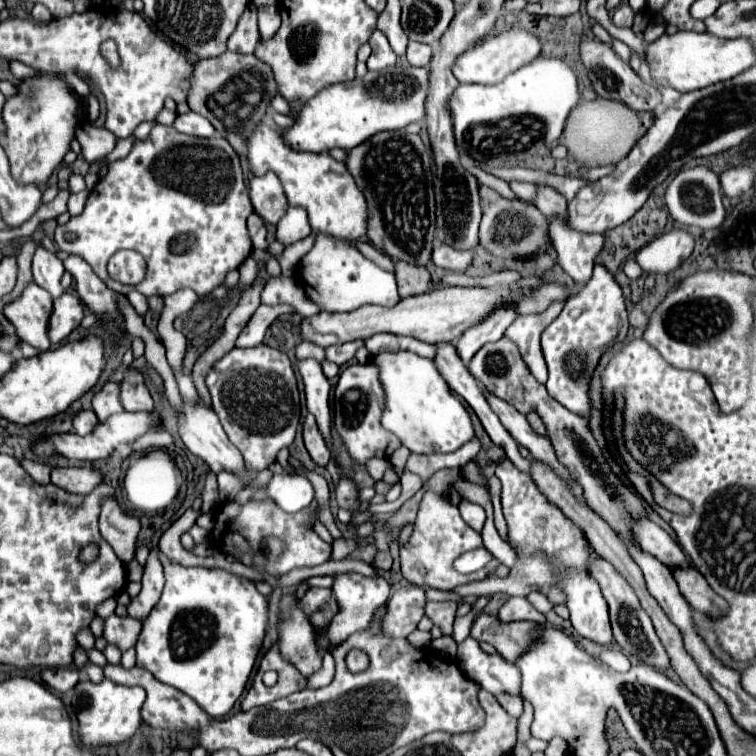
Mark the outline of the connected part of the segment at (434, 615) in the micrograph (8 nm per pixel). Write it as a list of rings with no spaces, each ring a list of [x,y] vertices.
[[[428,601],[424,615],[434,623],[434,627],[438,627],[442,631],[444,637],[452,635],[452,623],[454,623],[454,615],[456,615],[456,603],[454,601]]]

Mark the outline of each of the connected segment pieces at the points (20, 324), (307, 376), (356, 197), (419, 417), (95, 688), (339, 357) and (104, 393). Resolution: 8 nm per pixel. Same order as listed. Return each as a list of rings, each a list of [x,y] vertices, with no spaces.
[[[30,283],[16,301],[8,303],[2,309],[8,321],[16,327],[16,335],[36,347],[40,353],[52,347],[52,341],[48,337],[52,311],[52,297],[48,297],[48,291],[40,289],[36,283]]]
[[[314,359],[298,361],[298,371],[300,371],[304,387],[306,387],[306,407],[316,417],[318,427],[320,427],[324,439],[328,441],[330,427],[332,427],[330,405],[328,405],[330,383],[328,383],[328,379],[322,373],[320,363],[316,363]]]
[[[258,123],[248,135],[246,145],[246,159],[250,171],[254,175],[264,175],[272,169],[282,181],[288,203],[304,207],[308,211],[314,233],[330,233],[338,239],[364,237],[364,197],[360,197],[360,191],[356,189],[356,183],[352,181],[352,175],[342,161],[332,159],[328,153],[296,151],[288,147],[282,139],[280,129],[272,123]]]
[[[398,351],[380,353],[372,363],[378,367],[380,383],[386,395],[380,423],[412,453],[452,453],[474,437],[468,411],[454,397],[434,359],[426,359],[410,351]]]
[[[86,679],[74,687],[70,697],[72,697],[72,709],[80,725],[78,727],[80,739],[84,745],[98,747],[98,745],[122,743],[130,739],[142,723],[140,709],[146,701],[146,691],[142,687],[124,687],[108,679],[102,679],[100,683],[92,683],[90,679]]]
[[[356,339],[356,341],[348,341],[348,343],[344,343],[344,345],[326,347],[326,349],[324,349],[324,351],[326,351],[326,359],[332,361],[332,363],[338,363],[338,365],[344,365],[344,363],[348,363],[348,361],[354,359],[356,349],[362,347],[362,345],[364,345],[364,343],[362,343],[360,339]]]
[[[108,381],[92,399],[92,409],[100,421],[106,421],[114,413],[122,413],[124,407],[120,403],[120,385],[114,381]]]

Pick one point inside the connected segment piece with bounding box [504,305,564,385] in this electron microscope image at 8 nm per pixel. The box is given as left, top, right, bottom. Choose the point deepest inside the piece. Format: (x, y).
(525, 331)

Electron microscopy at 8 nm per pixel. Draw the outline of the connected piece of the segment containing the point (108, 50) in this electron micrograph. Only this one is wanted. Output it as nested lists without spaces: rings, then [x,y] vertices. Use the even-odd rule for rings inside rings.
[[[104,41],[102,47],[100,47],[100,51],[102,51],[102,57],[108,61],[108,65],[112,69],[120,67],[120,55],[118,55],[118,49],[116,49],[114,41]]]

